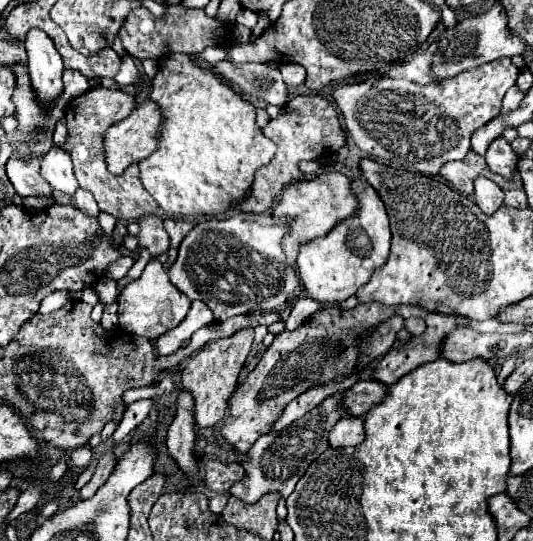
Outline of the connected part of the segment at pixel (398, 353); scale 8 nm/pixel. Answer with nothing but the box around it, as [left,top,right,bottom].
[374,314,456,384]

